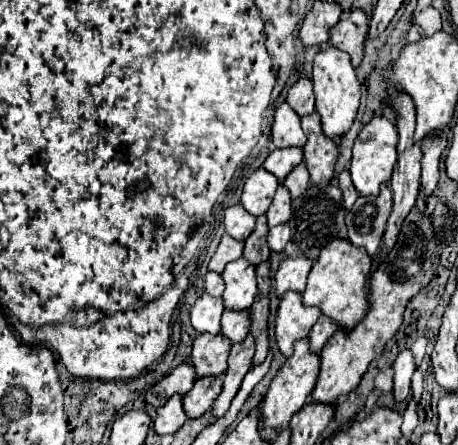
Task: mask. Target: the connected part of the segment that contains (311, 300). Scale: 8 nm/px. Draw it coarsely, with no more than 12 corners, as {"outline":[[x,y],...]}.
{"outline":[[330,241],[302,303],[344,333],[368,309],[372,257]]}

